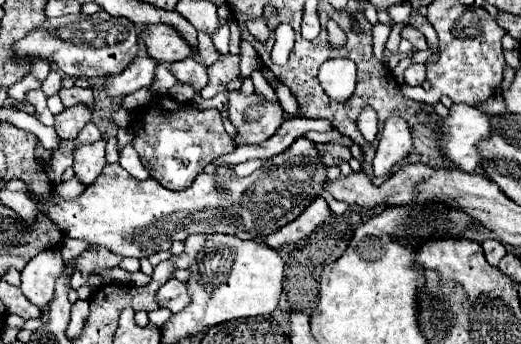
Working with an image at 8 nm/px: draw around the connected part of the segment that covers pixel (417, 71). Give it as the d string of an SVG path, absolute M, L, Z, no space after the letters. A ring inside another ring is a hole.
M411 64L405 70L405 84L409 84L409 86L421 86L423 80L425 80L425 64Z

